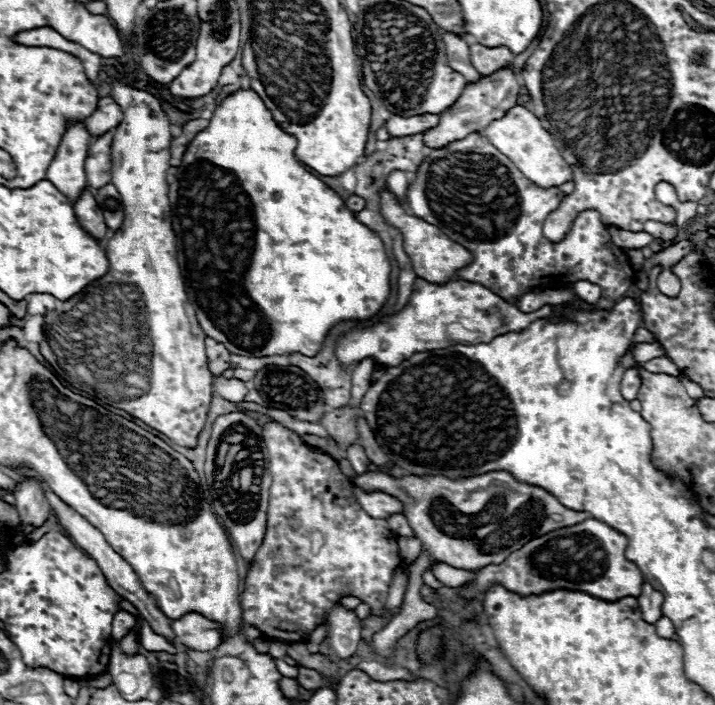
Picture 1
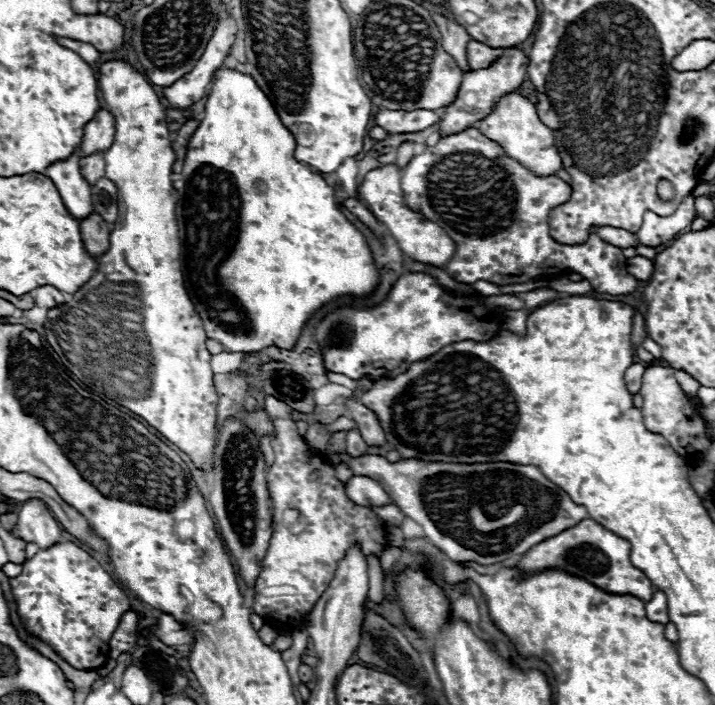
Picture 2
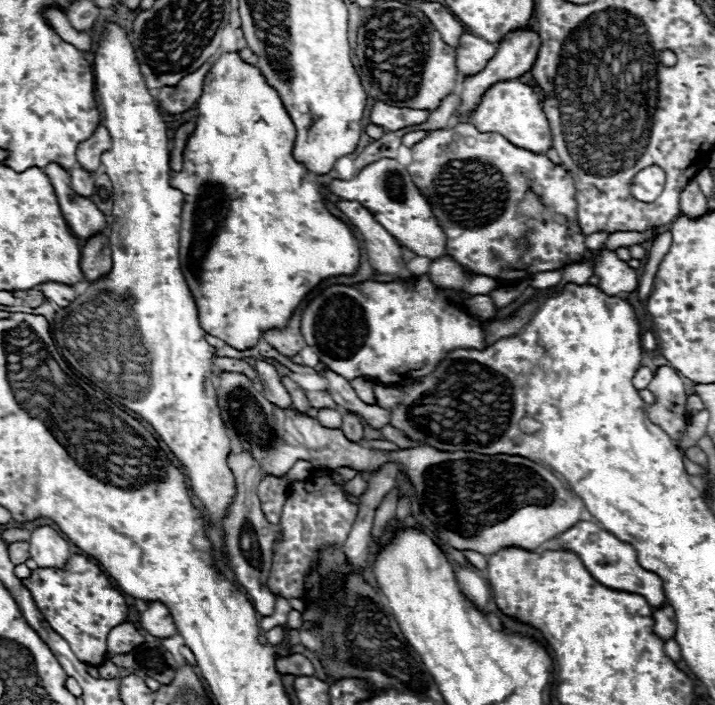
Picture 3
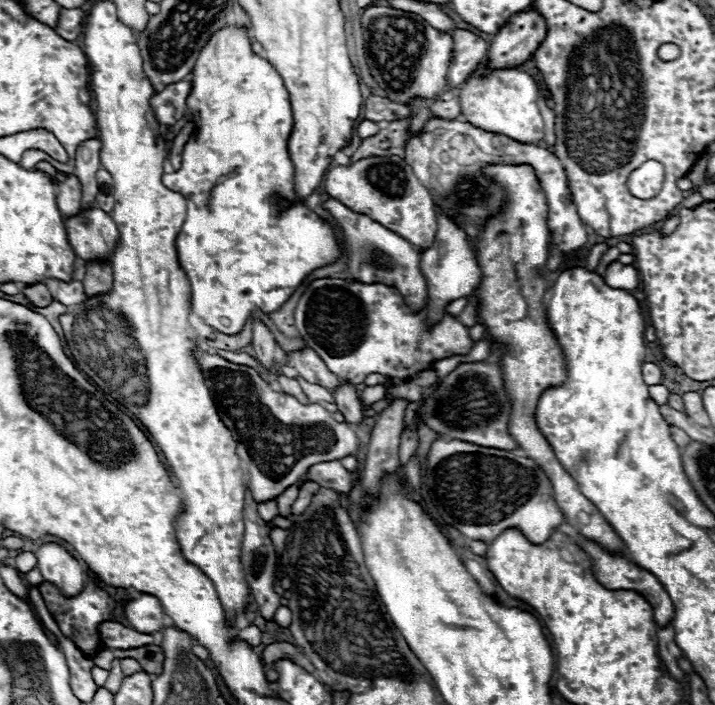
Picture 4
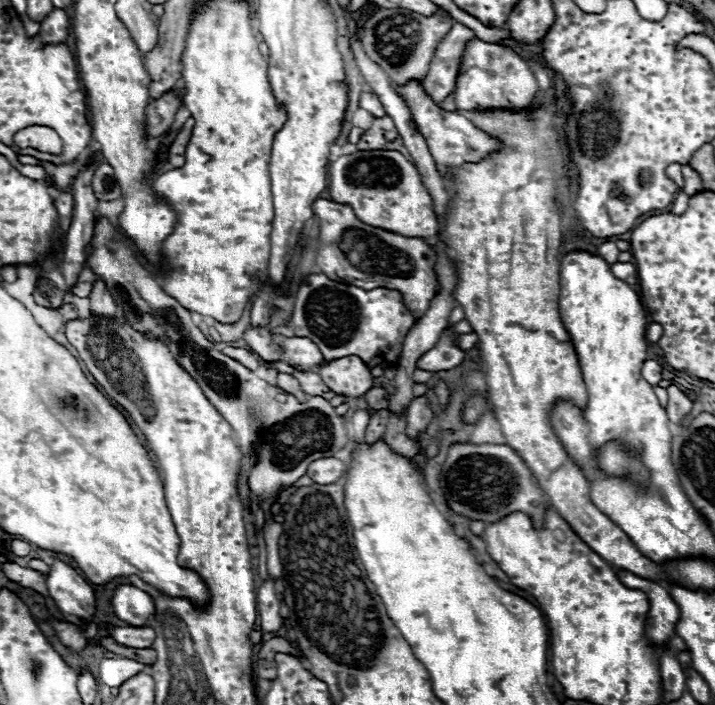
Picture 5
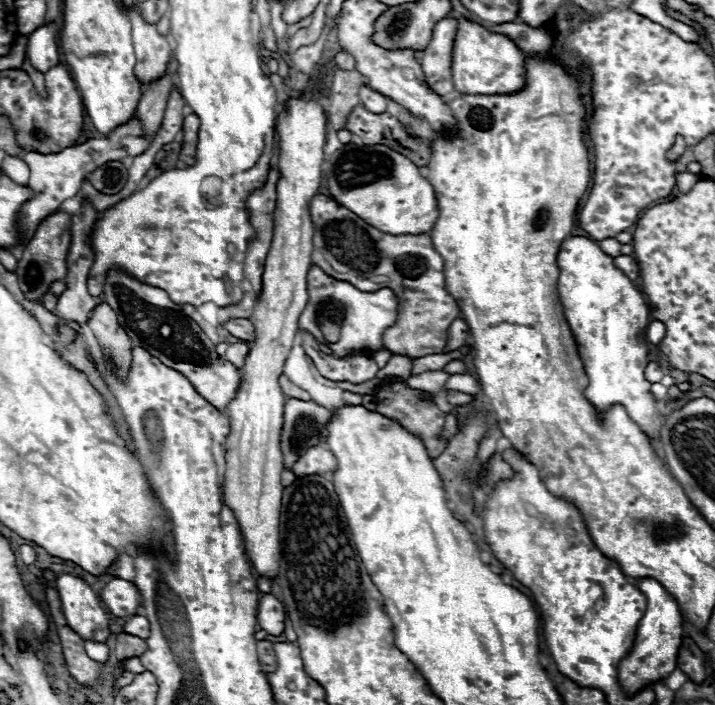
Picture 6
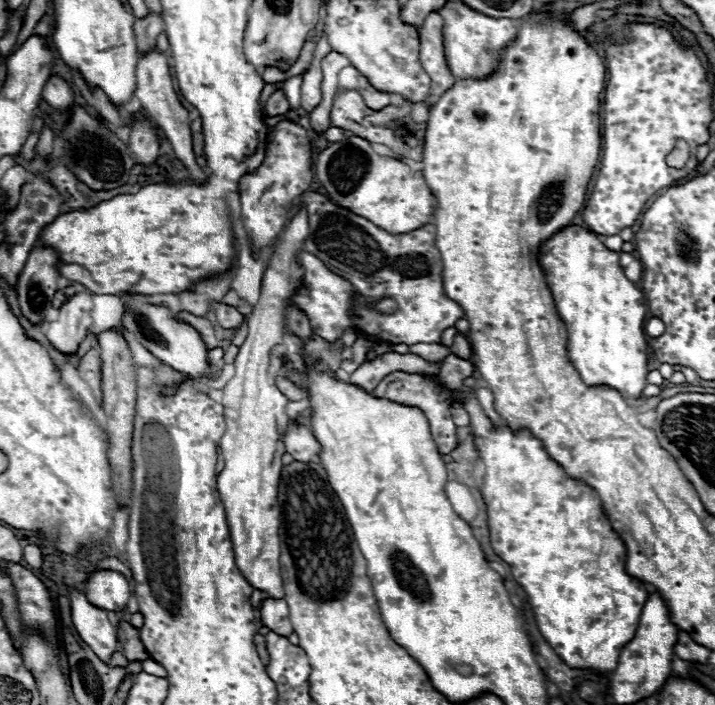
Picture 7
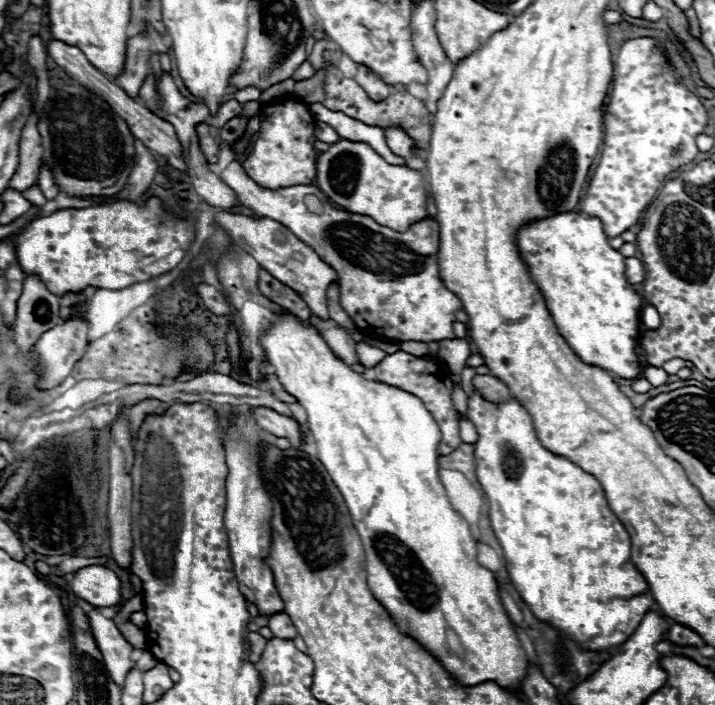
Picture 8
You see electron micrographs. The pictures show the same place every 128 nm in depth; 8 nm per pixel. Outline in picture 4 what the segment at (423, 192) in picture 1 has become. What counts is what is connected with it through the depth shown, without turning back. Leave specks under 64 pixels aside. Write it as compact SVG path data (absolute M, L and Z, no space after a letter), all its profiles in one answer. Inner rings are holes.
M432 118L426 122L420 136L408 140L404 154L404 160L414 168L414 176L418 176L424 188L440 194L440 198L436 198L436 204L450 220L456 220L456 224L466 232L470 242L474 242L478 232L482 232L482 224L486 224L490 216L496 216L506 206L506 190L488 176L484 176L484 168L490 164L530 164L548 200L546 222L552 240L550 256L544 264L544 270L558 270L564 262L564 254L578 250L586 244L586 226L576 214L564 166L550 150L542 146L522 144L502 134L484 132L470 122ZM618 260L608 264L608 276L606 284L610 288L620 288L620 290L634 290L640 284L640 274L634 266L620 264Z

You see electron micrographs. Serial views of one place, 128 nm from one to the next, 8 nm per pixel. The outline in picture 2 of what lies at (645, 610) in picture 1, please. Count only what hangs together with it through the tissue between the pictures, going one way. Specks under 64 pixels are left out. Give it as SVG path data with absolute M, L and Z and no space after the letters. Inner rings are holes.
M656 590L652 594L652 598L646 602L646 618L650 622L660 622L660 624L668 624L668 604L666 604L666 594Z

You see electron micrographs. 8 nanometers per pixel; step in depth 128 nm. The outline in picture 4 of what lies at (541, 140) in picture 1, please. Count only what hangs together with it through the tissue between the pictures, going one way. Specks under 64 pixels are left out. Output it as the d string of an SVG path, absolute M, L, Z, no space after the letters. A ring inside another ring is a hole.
M518 68L494 70L486 78L480 78L480 70L476 70L460 90L460 108L466 122L486 132L510 136L512 140L524 144L536 144L544 138L544 120L540 116L536 100L538 86L534 78Z

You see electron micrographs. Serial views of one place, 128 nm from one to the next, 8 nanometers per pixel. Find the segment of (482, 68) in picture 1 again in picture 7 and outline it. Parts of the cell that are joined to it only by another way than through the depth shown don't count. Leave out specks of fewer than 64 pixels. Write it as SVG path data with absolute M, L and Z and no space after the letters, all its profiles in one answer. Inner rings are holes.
M438 12L428 14L420 28L420 64L430 76L430 94L440 98L446 90L454 86L454 76L446 64L444 54L444 20Z

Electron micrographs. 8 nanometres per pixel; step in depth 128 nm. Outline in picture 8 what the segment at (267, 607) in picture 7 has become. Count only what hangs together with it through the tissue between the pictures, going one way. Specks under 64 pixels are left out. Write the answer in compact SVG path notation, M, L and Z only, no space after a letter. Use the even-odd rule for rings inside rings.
M278 612L278 614L272 614L268 618L268 628L272 630L272 634L276 638L284 638L284 640L292 640L294 636L298 636L294 624L290 622L288 614L286 612Z

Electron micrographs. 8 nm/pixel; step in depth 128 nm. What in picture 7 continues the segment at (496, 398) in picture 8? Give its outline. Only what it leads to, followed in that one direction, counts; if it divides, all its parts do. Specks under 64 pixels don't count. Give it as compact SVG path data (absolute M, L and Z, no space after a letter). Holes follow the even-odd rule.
M478 388L478 390L474 390L474 392L476 392L476 398L478 398L478 402L480 402L482 410L484 410L484 412L486 412L486 416L490 418L490 422L492 422L494 426L502 424L500 414L494 410L494 396L492 396L492 392L490 392L488 388Z

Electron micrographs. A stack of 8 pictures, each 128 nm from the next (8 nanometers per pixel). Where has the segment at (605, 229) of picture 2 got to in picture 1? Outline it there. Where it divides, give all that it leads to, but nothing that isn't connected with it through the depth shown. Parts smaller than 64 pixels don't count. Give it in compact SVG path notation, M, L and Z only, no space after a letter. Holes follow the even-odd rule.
M610 226L608 232L610 232L614 244L620 248L626 248L626 250L638 250L638 248L644 248L656 240L648 232L628 232L628 230L620 230L616 226Z

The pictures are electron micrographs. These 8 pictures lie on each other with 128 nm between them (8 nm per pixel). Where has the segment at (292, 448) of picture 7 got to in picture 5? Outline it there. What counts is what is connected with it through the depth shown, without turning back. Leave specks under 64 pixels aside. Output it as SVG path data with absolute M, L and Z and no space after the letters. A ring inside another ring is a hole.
M320 458L308 466L306 474L316 484L336 484L346 474L346 466L336 458Z

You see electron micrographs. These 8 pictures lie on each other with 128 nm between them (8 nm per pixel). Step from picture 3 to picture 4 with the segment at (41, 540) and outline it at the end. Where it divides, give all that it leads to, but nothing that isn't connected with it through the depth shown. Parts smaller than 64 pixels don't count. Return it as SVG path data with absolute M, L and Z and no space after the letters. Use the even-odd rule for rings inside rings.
M46 542L36 550L36 568L44 580L54 582L66 596L76 596L82 590L84 570L80 562L60 544Z

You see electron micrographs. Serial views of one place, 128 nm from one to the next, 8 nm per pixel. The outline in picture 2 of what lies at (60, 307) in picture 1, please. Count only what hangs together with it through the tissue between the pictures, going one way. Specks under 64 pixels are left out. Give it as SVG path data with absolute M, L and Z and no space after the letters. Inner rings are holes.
M40 286L36 290L30 292L30 296L34 298L34 304L40 308L40 306L46 306L46 308L54 308L60 304L64 304L64 294L60 290L56 290L54 286Z

